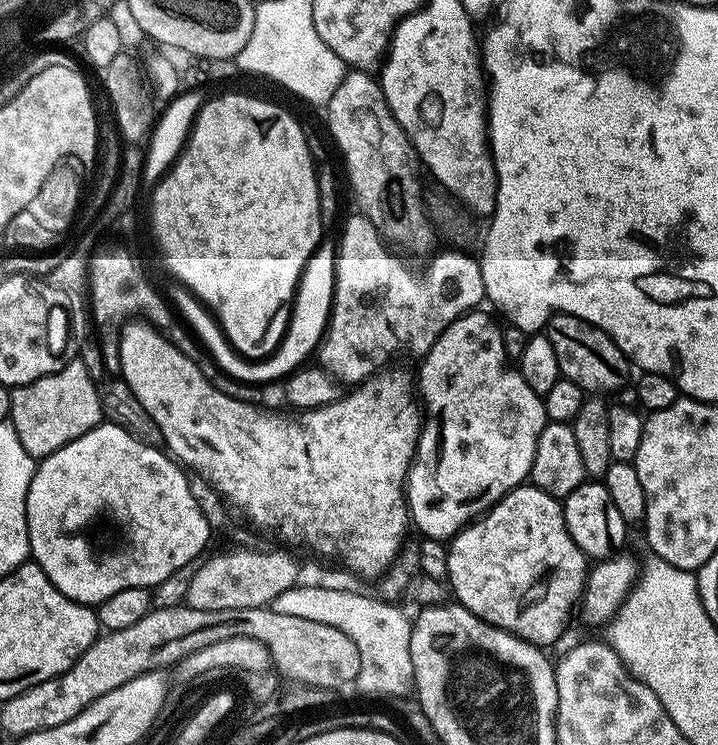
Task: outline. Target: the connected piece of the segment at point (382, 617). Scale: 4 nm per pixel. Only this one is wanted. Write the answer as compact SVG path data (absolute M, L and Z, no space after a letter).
M296 585L274 598L270 606L275 613L304 618L306 621L320 622L322 625L334 626L342 630L358 648L360 672L355 683L357 690L359 689L368 696L404 696L407 693L409 695L415 687L413 660L410 658L413 621L398 607L388 603L388 600L379 599L366 596L361 591L329 590Z

